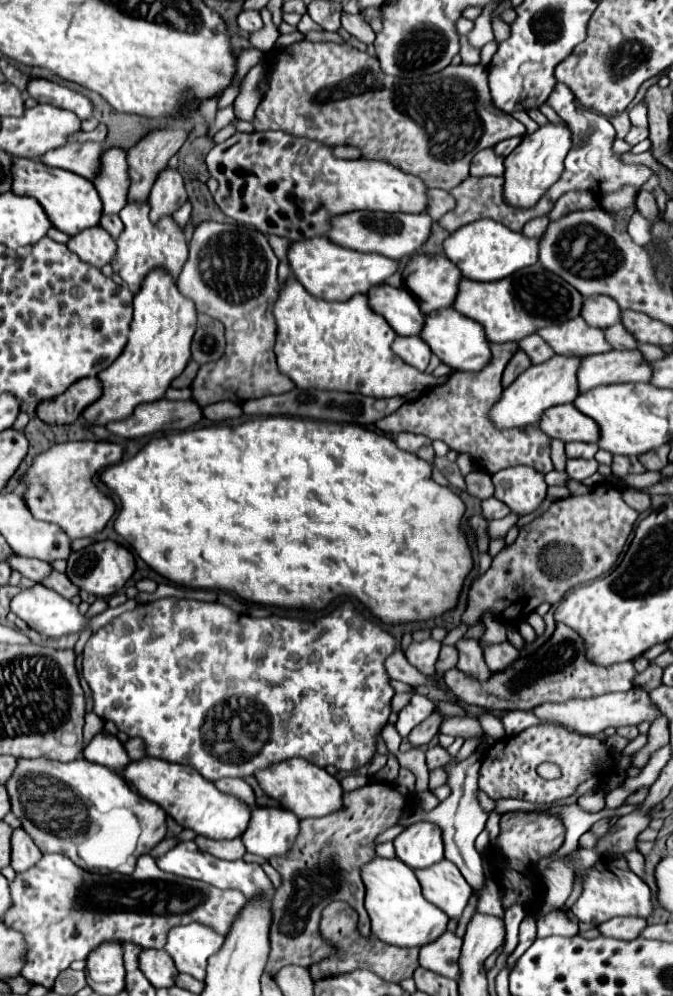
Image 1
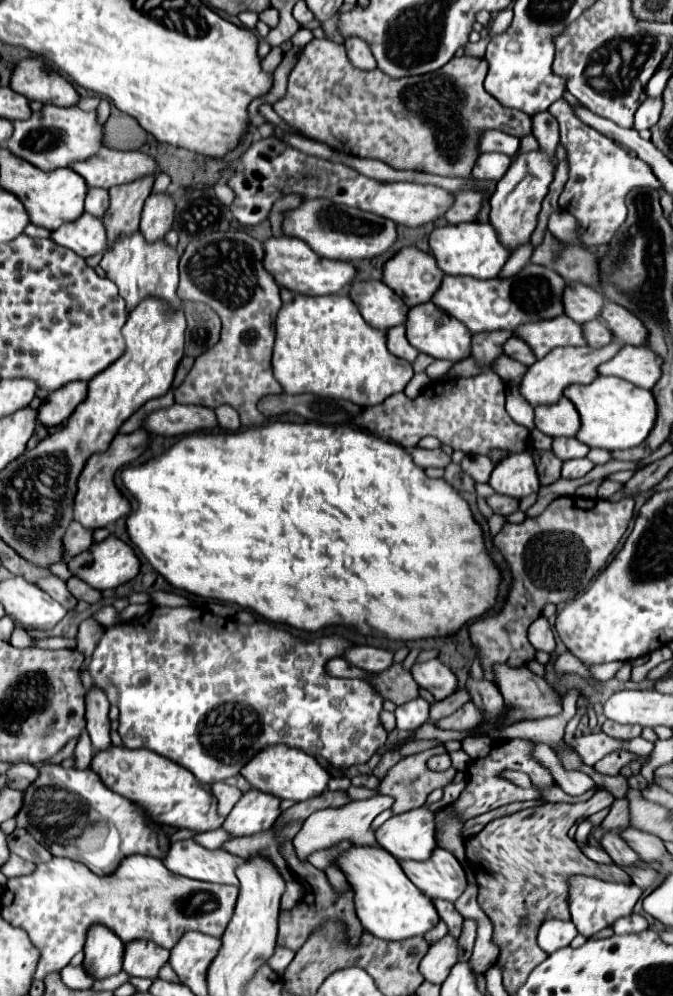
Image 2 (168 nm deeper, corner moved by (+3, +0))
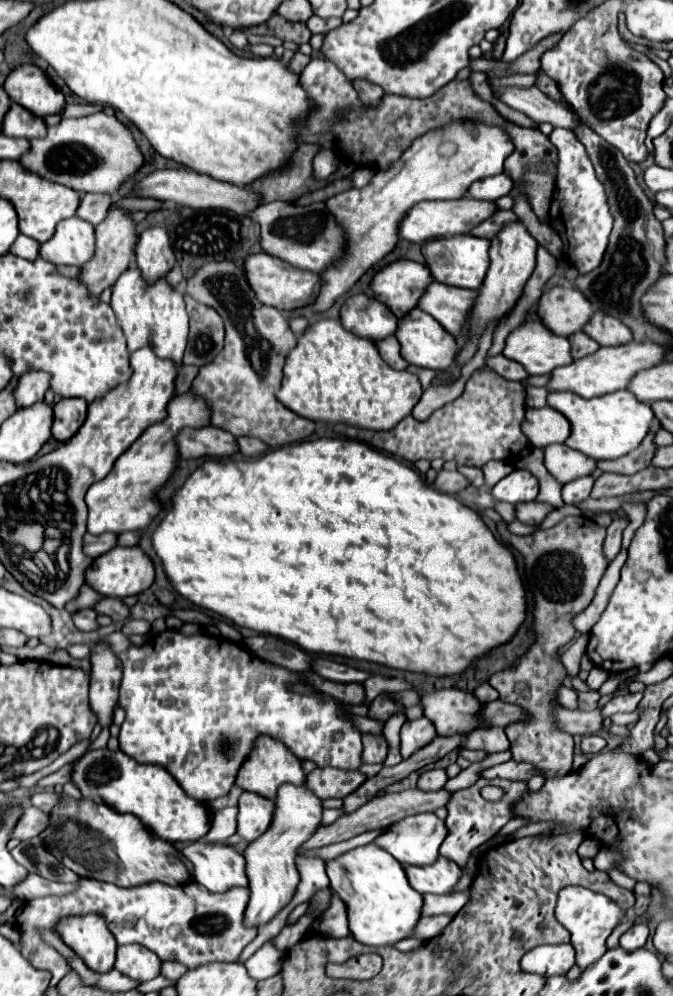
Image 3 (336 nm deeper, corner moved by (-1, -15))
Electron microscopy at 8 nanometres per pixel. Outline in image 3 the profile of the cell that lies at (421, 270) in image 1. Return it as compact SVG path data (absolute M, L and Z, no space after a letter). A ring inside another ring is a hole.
M396 260L372 276L370 290L376 300L380 298L382 304L394 312L394 316L402 318L418 306L418 300L430 282L430 270L424 264Z

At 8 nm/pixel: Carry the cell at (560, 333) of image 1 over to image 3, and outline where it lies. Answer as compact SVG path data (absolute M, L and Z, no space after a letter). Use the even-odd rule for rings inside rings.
M530 320L508 334L502 354L522 364L530 376L550 374L554 368L572 362L568 338L556 336L540 322L530 324Z

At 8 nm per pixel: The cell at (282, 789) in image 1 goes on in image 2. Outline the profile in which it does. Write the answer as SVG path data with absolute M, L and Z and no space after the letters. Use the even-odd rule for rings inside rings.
M272 745L268 749L262 749L240 773L254 789L270 793L278 799L292 799L292 801L306 801L316 795L322 795L328 789L328 781L332 777L318 765L314 757L286 745Z

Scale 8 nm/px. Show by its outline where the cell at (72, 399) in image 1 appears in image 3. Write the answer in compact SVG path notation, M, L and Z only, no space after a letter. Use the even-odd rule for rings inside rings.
M64 398L54 404L52 434L56 440L70 440L84 424L88 414L88 402L82 398Z

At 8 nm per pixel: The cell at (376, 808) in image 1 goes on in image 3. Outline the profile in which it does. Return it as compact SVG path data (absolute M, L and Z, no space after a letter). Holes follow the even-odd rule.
M360 954L350 958L350 964L328 964L330 978L350 978L350 980L370 980L382 968L382 958L378 954Z

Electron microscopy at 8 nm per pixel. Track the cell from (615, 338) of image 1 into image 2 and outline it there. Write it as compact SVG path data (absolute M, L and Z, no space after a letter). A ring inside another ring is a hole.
M594 319L594 321L584 323L582 329L584 329L584 337L586 337L586 341L588 341L588 345L592 349L606 347L614 339L614 335L610 335L608 325L604 321L600 321L600 319Z

